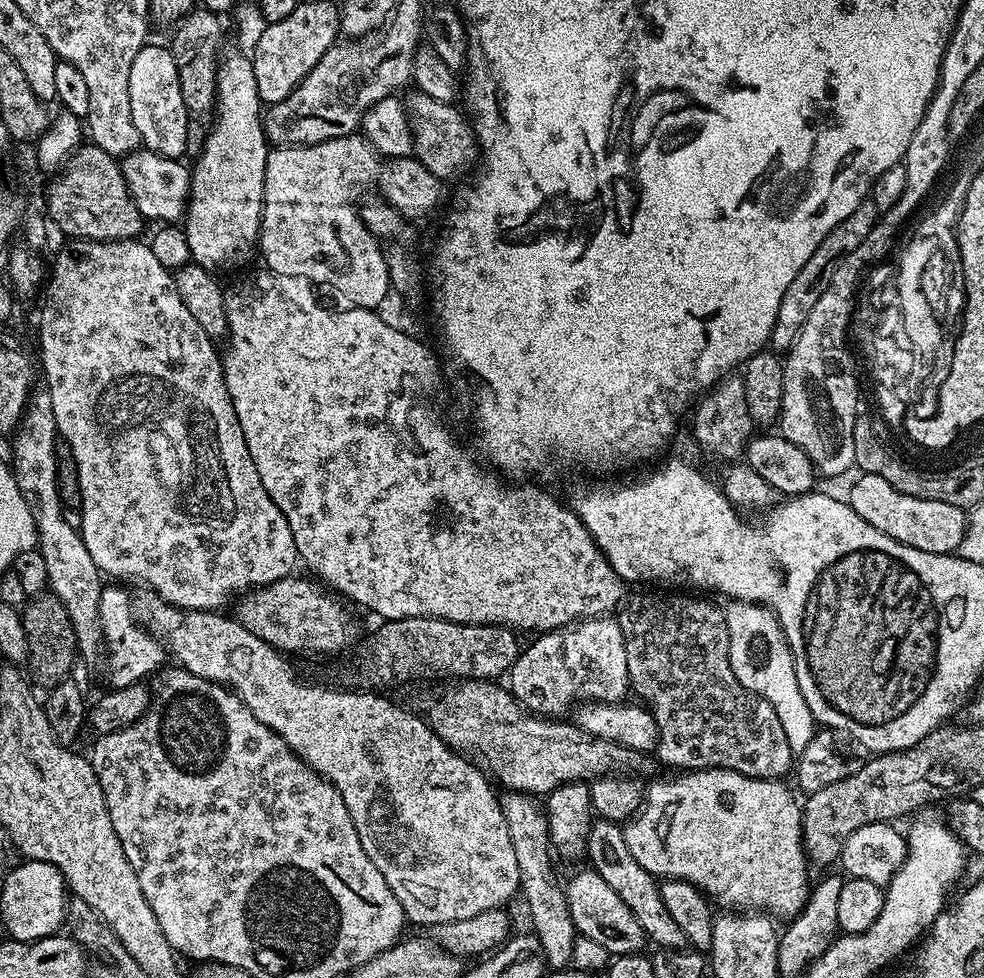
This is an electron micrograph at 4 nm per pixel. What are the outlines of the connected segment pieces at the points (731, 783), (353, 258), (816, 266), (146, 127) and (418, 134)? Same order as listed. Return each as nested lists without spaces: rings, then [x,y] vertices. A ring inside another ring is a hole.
[[[698,768],[684,770],[679,774],[672,774],[669,780],[653,779],[649,788],[642,792],[642,803],[638,811],[623,825],[622,831],[626,838],[626,846],[630,854],[634,854],[634,862],[642,866],[650,875],[665,880],[685,880],[700,889],[709,901],[721,904],[724,910],[751,910],[756,914],[767,914],[773,918],[791,918],[803,910],[808,901],[810,883],[808,884],[808,868],[810,861],[804,851],[804,829],[802,827],[802,808],[792,797],[790,789],[784,785],[783,779],[779,780],[753,780],[751,776],[743,776],[729,768]]]
[[[360,134],[330,138],[317,144],[299,144],[293,148],[273,147],[266,166],[264,213],[260,219],[258,245],[259,255],[264,255],[268,263],[265,265],[277,276],[294,276],[308,282],[317,280],[320,284],[329,284],[349,300],[349,305],[379,309],[379,304],[390,296],[385,249],[380,248],[381,241],[363,224],[358,201],[377,183],[381,167],[380,153],[374,151],[370,142]]]
[[[870,198],[863,200],[858,206],[858,210],[854,210],[854,214],[850,214],[850,218],[838,222],[838,226],[834,226],[834,230],[830,230],[830,234],[826,234],[826,238],[822,238],[822,242],[818,242],[818,250],[814,250],[814,254],[810,254],[806,266],[802,266],[802,270],[798,270],[794,282],[790,282],[786,294],[782,294],[782,302],[778,306],[778,318],[774,322],[770,341],[771,347],[777,353],[787,353],[788,349],[792,347],[806,318],[810,318],[810,310],[814,310],[814,305],[818,303],[818,298],[822,298],[826,286],[830,286],[830,277],[833,276],[834,270],[838,270],[840,259],[846,254],[850,254],[854,250],[854,246],[858,246],[858,242],[864,241],[870,235],[870,230],[874,230],[877,222],[878,211],[874,202]]]
[[[145,43],[138,54],[134,54],[134,62],[130,65],[130,114],[134,114],[134,126],[147,151],[180,158],[185,155],[186,126],[190,115],[182,100],[178,71],[170,48],[152,43]]]
[[[415,90],[409,92],[409,96],[403,97],[403,102],[408,109],[408,121],[412,127],[415,159],[420,160],[422,166],[426,166],[426,170],[430,170],[430,174],[442,182],[449,182],[455,176],[464,176],[468,171],[471,173],[478,164],[478,145],[476,133],[465,113],[460,113],[456,104],[438,102],[438,98],[430,98],[430,94]]]

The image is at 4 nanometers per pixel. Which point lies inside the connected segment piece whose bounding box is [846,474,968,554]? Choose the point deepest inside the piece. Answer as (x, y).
(937, 527)

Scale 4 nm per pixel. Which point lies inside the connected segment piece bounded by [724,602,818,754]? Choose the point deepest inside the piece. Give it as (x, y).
(774, 678)

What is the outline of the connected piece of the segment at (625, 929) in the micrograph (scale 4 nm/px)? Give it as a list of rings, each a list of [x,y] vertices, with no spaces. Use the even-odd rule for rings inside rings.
[[[595,869],[578,871],[568,884],[565,883],[564,893],[571,920],[579,935],[599,942],[612,956],[637,955],[644,950],[648,939],[642,926],[626,902],[619,898]]]

